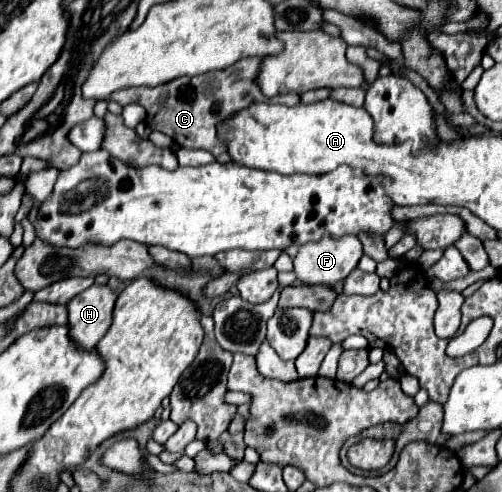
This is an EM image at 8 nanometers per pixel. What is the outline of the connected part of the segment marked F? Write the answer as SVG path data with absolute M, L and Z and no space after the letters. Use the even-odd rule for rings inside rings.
M353 235L305 243L295 255L295 273L303 283L337 283L347 277L363 257L363 245Z

